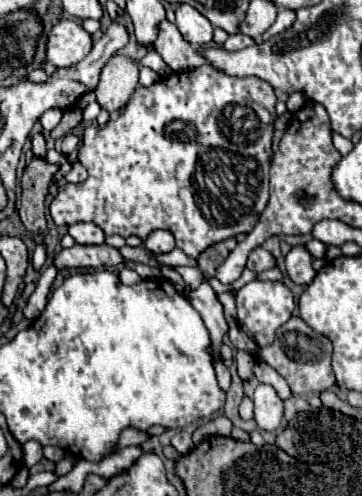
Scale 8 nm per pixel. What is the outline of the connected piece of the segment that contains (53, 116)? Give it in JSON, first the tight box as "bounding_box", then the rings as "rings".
{"bounding_box":[39,109,63,133],"rings":[[[51,109],[51,111],[43,113],[43,115],[41,115],[41,119],[39,119],[39,121],[41,121],[43,131],[45,131],[45,133],[49,133],[49,131],[51,131],[59,121],[61,121],[61,115],[63,115],[63,113],[61,113],[59,109]]]}

